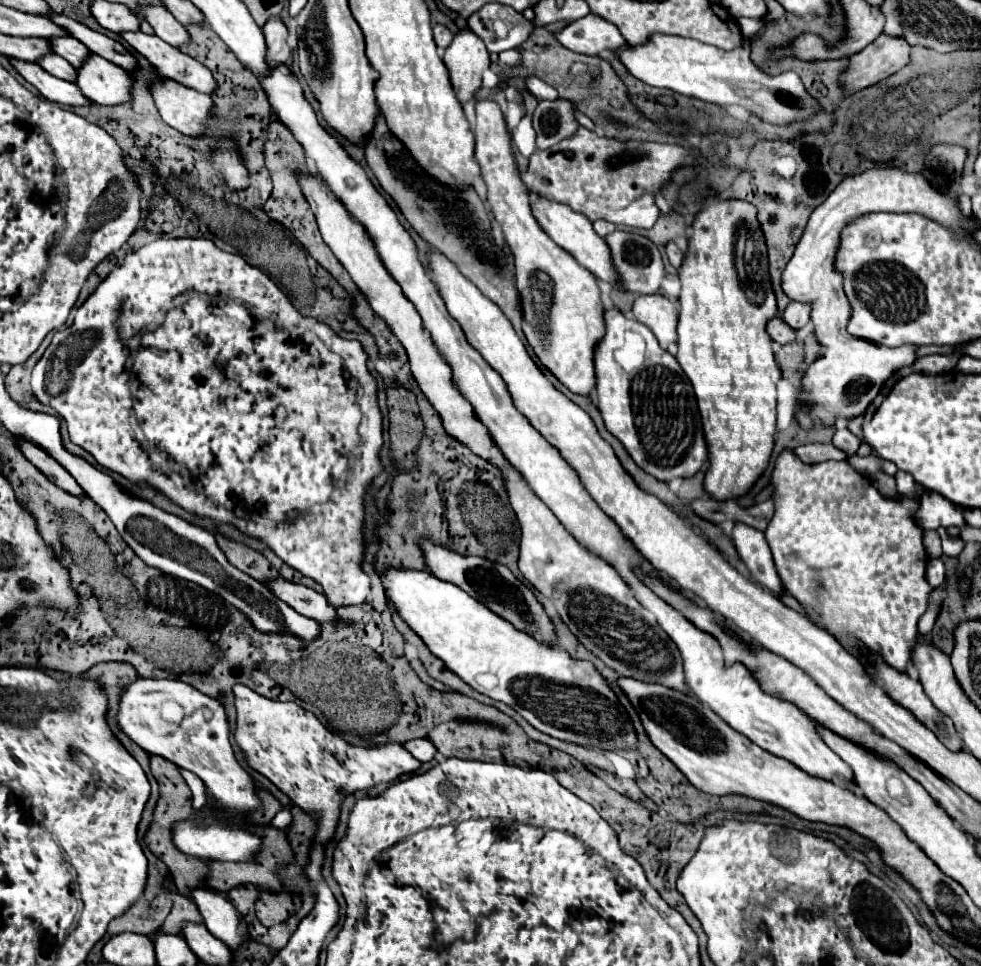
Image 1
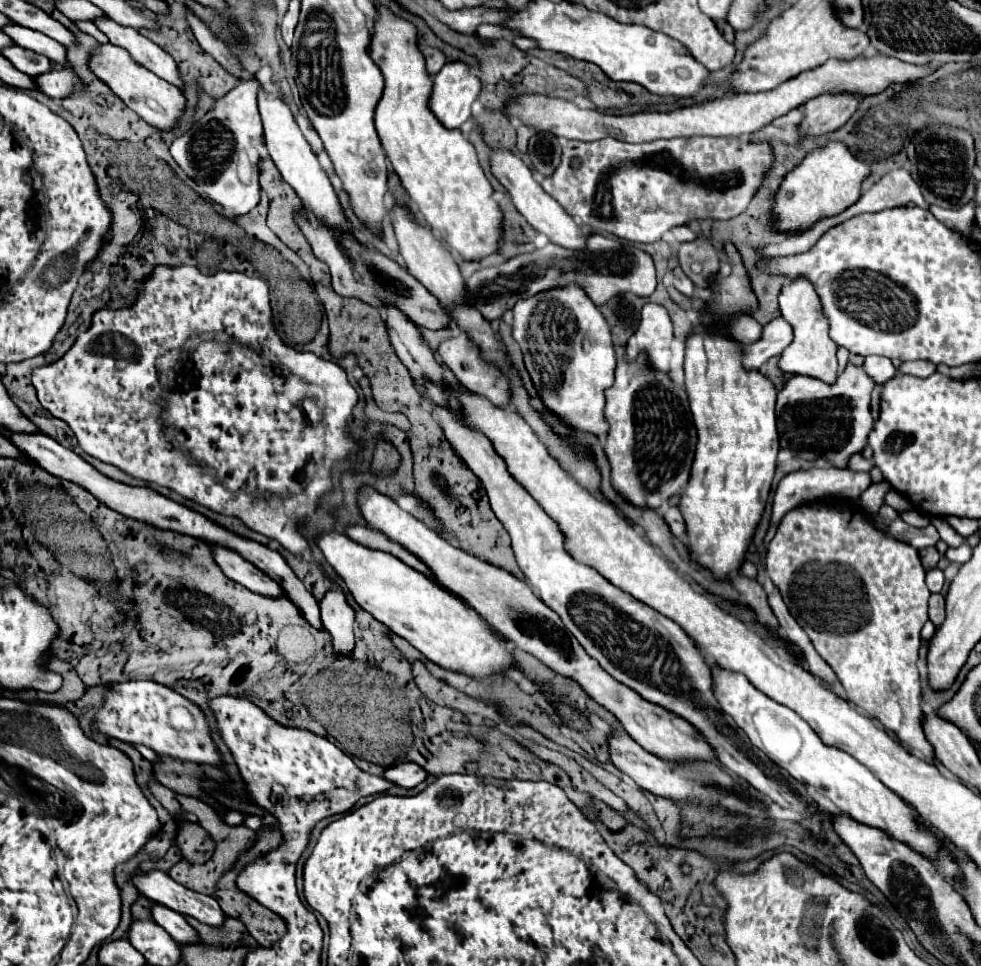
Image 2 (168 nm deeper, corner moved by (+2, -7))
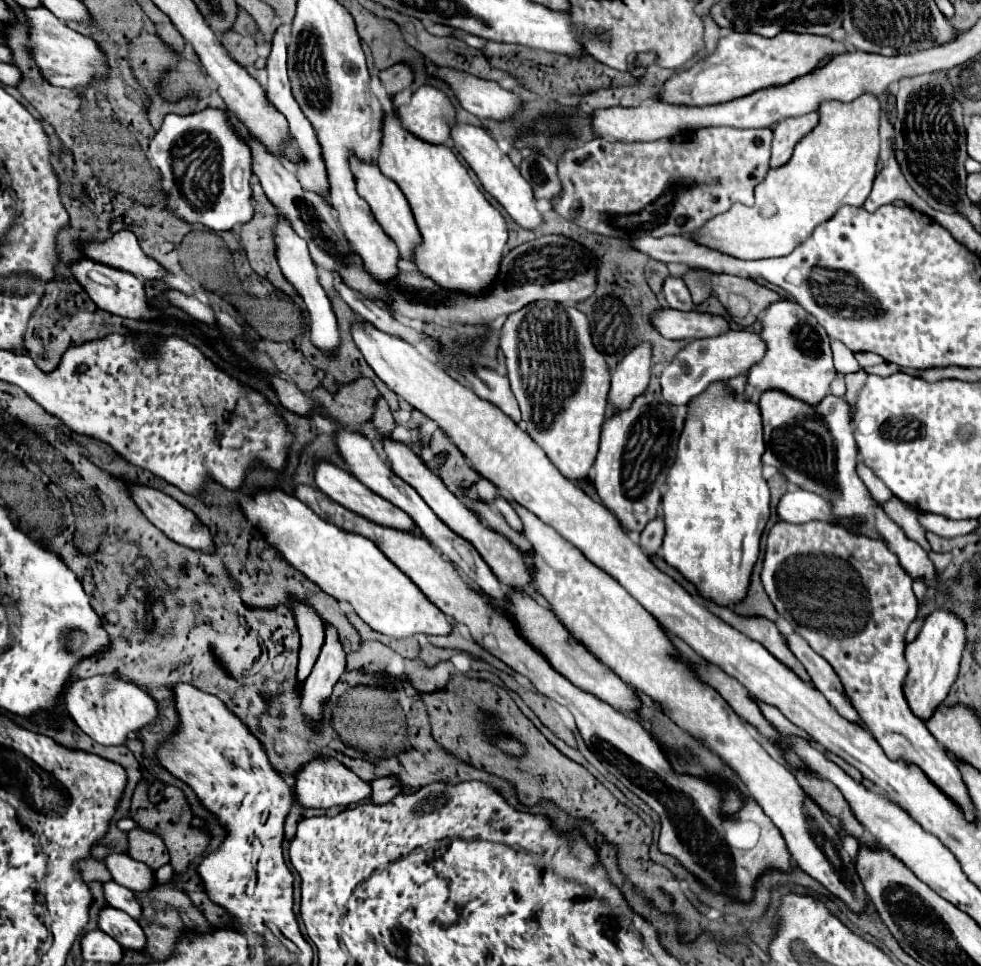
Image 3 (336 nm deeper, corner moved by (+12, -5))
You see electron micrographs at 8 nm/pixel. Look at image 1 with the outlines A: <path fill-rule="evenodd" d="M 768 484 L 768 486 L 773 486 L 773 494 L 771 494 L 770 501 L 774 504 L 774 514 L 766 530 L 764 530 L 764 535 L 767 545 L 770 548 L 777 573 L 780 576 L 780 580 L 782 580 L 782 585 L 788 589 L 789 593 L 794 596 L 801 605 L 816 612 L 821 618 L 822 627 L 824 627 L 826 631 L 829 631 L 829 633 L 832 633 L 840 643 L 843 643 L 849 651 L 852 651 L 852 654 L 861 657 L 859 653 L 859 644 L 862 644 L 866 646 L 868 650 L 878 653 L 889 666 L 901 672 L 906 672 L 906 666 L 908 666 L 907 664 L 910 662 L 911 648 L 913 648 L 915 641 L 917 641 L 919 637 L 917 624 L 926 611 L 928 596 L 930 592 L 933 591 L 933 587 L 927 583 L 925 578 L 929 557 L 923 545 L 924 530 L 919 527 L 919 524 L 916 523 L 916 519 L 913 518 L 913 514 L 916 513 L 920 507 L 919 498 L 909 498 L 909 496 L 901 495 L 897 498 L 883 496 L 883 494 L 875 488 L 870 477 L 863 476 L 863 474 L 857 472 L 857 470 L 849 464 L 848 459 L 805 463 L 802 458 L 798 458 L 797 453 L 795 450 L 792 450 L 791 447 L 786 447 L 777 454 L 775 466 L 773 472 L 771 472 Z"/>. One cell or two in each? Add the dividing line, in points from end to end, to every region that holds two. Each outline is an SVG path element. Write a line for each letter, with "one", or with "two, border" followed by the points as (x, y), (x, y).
A: one

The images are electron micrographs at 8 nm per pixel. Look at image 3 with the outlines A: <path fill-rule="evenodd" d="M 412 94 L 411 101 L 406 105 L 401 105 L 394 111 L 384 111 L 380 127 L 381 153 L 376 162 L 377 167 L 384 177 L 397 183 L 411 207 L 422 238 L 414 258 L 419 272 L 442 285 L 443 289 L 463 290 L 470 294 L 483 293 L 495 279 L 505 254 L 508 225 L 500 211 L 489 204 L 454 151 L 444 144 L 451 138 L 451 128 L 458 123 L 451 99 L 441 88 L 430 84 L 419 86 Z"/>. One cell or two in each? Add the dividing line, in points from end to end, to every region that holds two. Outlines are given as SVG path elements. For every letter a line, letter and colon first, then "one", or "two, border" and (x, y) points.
A: two, border (396, 110), (401, 123), (417, 136), (432, 143), (443, 144)

